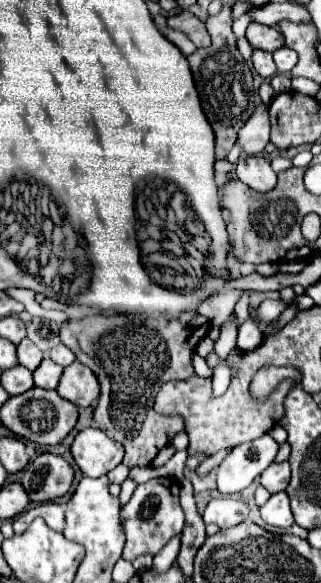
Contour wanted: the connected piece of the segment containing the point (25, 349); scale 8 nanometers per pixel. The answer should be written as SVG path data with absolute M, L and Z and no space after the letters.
M23 339L17 345L17 357L19 357L19 363L31 371L35 371L39 367L39 363L43 361L43 353L39 349L35 349L35 345L31 345L31 341L27 341L27 339Z

